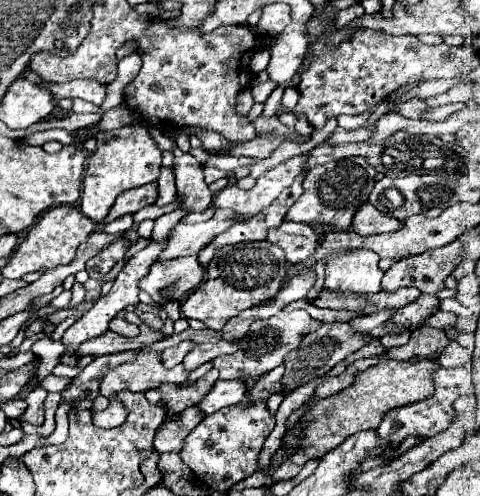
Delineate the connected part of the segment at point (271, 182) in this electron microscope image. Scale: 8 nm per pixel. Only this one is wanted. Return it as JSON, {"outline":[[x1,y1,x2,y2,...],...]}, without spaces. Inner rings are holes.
{"outline":[[300,154,280,163,278,167,266,171,264,175,258,177,258,183,250,191,242,191,236,185,228,185,214,197,214,207,228,207,234,209,236,213,240,211,242,215,256,215,280,195,286,187,292,185,292,181,306,171,304,164,307,162,307,155]]}

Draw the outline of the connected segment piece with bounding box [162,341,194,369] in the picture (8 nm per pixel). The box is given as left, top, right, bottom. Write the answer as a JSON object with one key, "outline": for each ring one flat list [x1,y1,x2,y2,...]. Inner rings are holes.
{"outline":[[182,341,180,345,176,345,176,347,172,347,172,349,166,349,166,351,162,353,164,365,170,369,170,367,182,363,182,359,186,357,186,353,192,351,192,349,194,349,194,341]]}

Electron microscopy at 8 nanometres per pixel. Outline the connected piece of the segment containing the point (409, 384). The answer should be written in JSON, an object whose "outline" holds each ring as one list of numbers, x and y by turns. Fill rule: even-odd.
{"outline":[[382,361,376,367,370,367,362,373,356,375,356,383,346,387,344,391,330,395,326,399,316,399,310,405,310,411,296,423,294,429,290,429,284,435,286,443,292,443,292,435,298,431,304,433,304,447,298,449,294,455,288,457,288,461,282,463,282,467,278,469,282,477,280,479,292,479,300,473,300,469,312,461,312,459,322,459,328,451,332,451,334,447,338,447,344,439,348,439,350,435,358,433,358,431,368,431,368,429,376,429,384,417,384,413,388,413,394,407,402,407,414,401,422,401,426,397,430,397,434,393,434,383,432,383,432,371,436,369,436,361,418,361,418,363,410,363,410,361]]}

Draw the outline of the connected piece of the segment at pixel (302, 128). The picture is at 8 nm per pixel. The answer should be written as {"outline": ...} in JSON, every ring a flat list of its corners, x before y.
{"outline":[[293,109,288,110,289,113,292,113,297,117,296,122,296,132,302,136,310,136,314,130,314,128,309,124,306,119,306,116,294,111]]}

